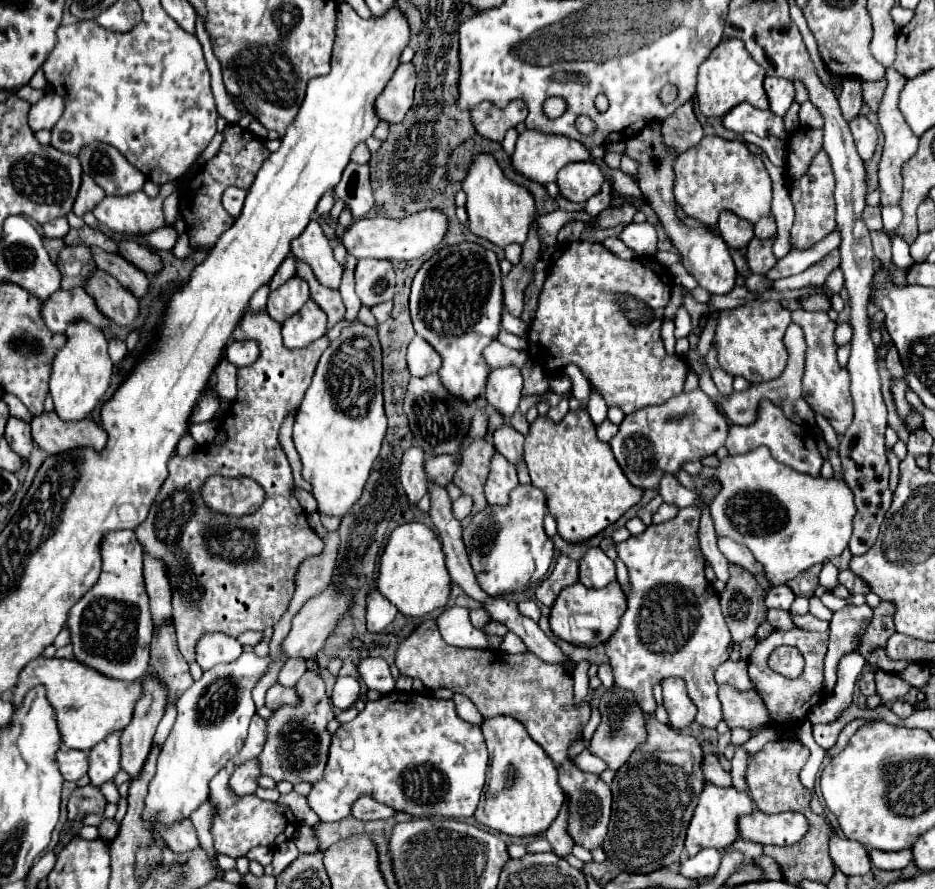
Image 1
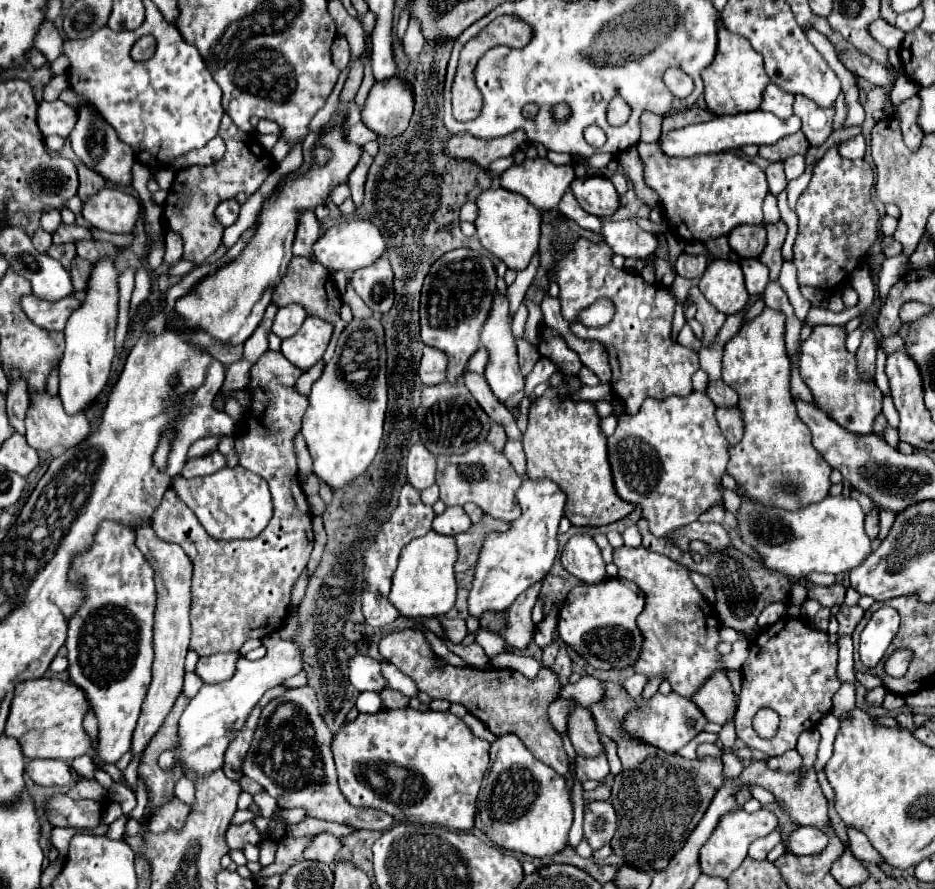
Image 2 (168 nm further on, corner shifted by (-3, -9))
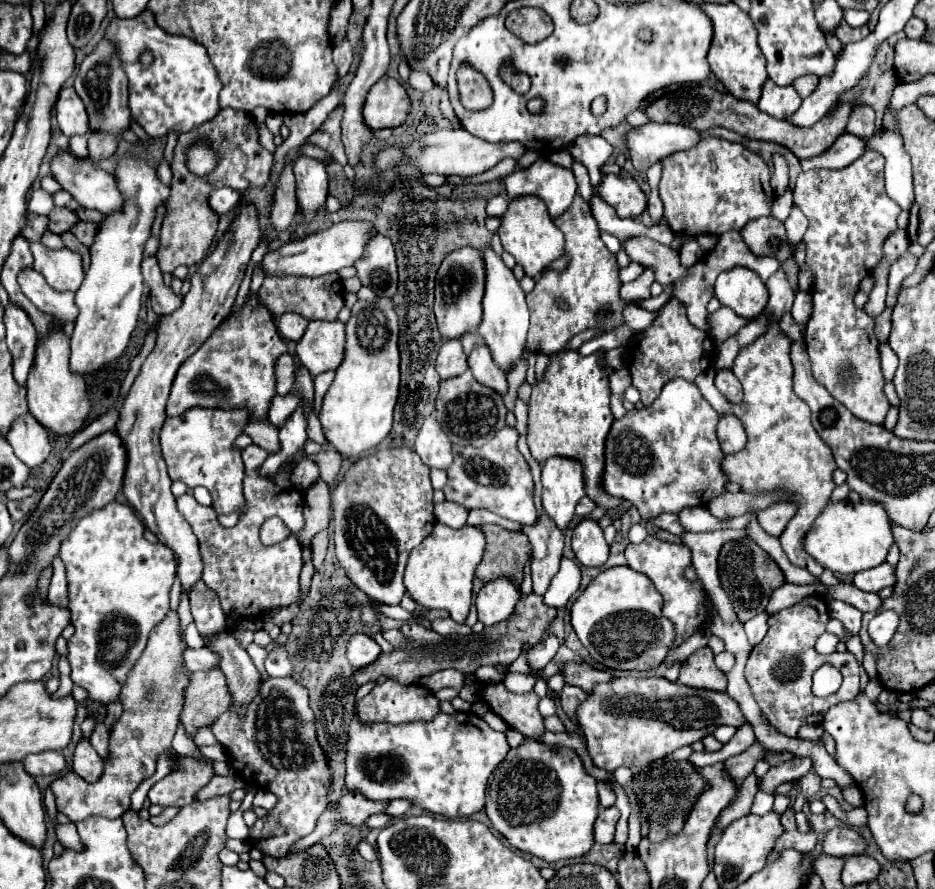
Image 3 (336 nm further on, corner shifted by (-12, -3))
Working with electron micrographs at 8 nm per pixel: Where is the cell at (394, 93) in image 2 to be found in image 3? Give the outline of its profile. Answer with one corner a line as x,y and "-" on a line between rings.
382,76
364,102
364,122
372,128
396,128
406,122
412,100
396,78

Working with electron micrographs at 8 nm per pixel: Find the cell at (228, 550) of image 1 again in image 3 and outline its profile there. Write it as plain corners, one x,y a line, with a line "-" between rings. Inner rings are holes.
250,444
244,450
244,496
248,502
248,512
234,528
224,528
218,522
216,512
198,504
192,494
186,492
176,498
178,512
190,524
200,542
200,552
204,558
202,580
218,594
226,616
236,614
240,618
262,618
266,612
280,606
290,606
298,600
298,576
302,570
302,544
298,540
298,532
304,528
304,494
292,484
290,472
284,468
270,476
260,474
260,466
268,456
270,454
256,444
-
272,516
278,516
290,534
278,544
264,546
260,542
260,526

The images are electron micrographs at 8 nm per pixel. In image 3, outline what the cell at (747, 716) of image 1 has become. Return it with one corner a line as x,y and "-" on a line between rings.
708,646
700,648
686,660
686,664
680,670
678,682
684,686
714,690
714,692
726,692
728,686
726,674
714,666
714,654

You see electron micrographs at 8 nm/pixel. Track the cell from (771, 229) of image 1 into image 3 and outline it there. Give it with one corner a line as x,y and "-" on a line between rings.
774,156
774,174
772,174
772,190
776,196
788,190
788,162
782,156

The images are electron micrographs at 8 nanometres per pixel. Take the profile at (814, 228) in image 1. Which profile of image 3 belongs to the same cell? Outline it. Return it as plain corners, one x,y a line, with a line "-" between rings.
866,150
858,160
842,170
808,170
802,172
794,186
794,204
808,218
806,264
816,276
812,288
814,310
806,324
806,346
814,378
832,394
834,400
844,404
856,418
870,424
884,424
890,402
884,394
884,376
880,370
878,340
874,336
874,318
854,306
854,294
860,280
866,278
882,258
882,244
888,234
896,230
896,218
902,208
892,202
884,192
884,156
876,150

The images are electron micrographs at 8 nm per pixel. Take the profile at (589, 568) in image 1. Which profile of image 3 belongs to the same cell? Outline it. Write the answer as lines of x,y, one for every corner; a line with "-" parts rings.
582,520
572,532
572,550
576,560
588,568
600,568
608,560
608,544
596,520

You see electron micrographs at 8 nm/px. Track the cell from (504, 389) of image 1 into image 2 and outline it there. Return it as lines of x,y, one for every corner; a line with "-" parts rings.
495,294
493,304
491,304
491,312
487,316
487,322
481,330
481,344
487,348
489,352
489,362
485,368
485,378
493,390
493,394
505,402
509,396
513,396
515,392
519,392
525,384
525,378
519,370
519,362
517,362
517,344
515,344
515,336
511,332
511,316
509,316
509,300
503,294

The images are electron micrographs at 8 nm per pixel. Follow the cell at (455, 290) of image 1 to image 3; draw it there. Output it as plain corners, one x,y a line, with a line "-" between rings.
466,246
450,252
436,274
436,300
434,314
438,320
438,332
442,338
462,338
466,332
474,332
482,320
484,298
484,260
478,248

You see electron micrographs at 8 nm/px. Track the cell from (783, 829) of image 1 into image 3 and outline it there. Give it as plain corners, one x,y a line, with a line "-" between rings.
836,826
826,832
822,840
822,850
828,856
852,856
864,854
866,842
864,838
848,826

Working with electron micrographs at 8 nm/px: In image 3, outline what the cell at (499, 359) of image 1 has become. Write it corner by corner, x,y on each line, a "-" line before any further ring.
468,332
466,336
460,338
460,342
462,342
462,346
464,346
464,354
470,354
476,344
484,344
484,340
480,338
478,332

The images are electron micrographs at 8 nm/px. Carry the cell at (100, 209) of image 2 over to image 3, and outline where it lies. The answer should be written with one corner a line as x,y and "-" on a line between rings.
60,152
52,162
50,162
50,168
54,172
54,178
62,184
64,190
68,190
74,200
84,206
84,208
92,208
92,210
98,210
102,214
110,214
114,210
120,210
122,208
122,196
116,188
116,178
110,176
108,172
104,172
102,168
98,168
92,160
78,160
74,158
72,154
68,152

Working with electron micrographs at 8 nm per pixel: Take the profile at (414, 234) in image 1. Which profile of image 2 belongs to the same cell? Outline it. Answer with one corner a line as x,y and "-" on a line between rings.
345,220
321,234
321,238
313,244
313,260
323,264
327,270
337,272
343,270
347,274
371,266
375,258
383,256
385,252
385,240
377,226
373,226
369,220

